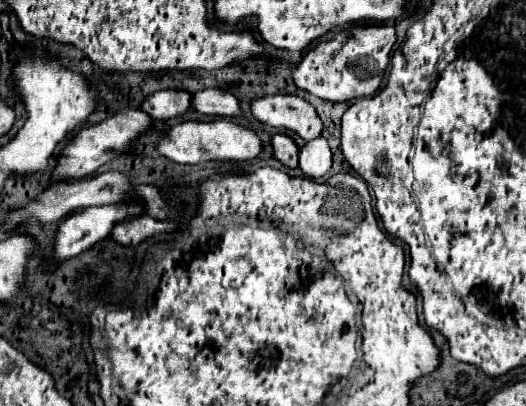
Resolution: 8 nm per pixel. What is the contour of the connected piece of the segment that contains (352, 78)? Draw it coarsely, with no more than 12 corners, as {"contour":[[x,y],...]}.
{"contour":[[393,25],[319,41],[293,83],[323,99],[373,95],[389,65]]}

